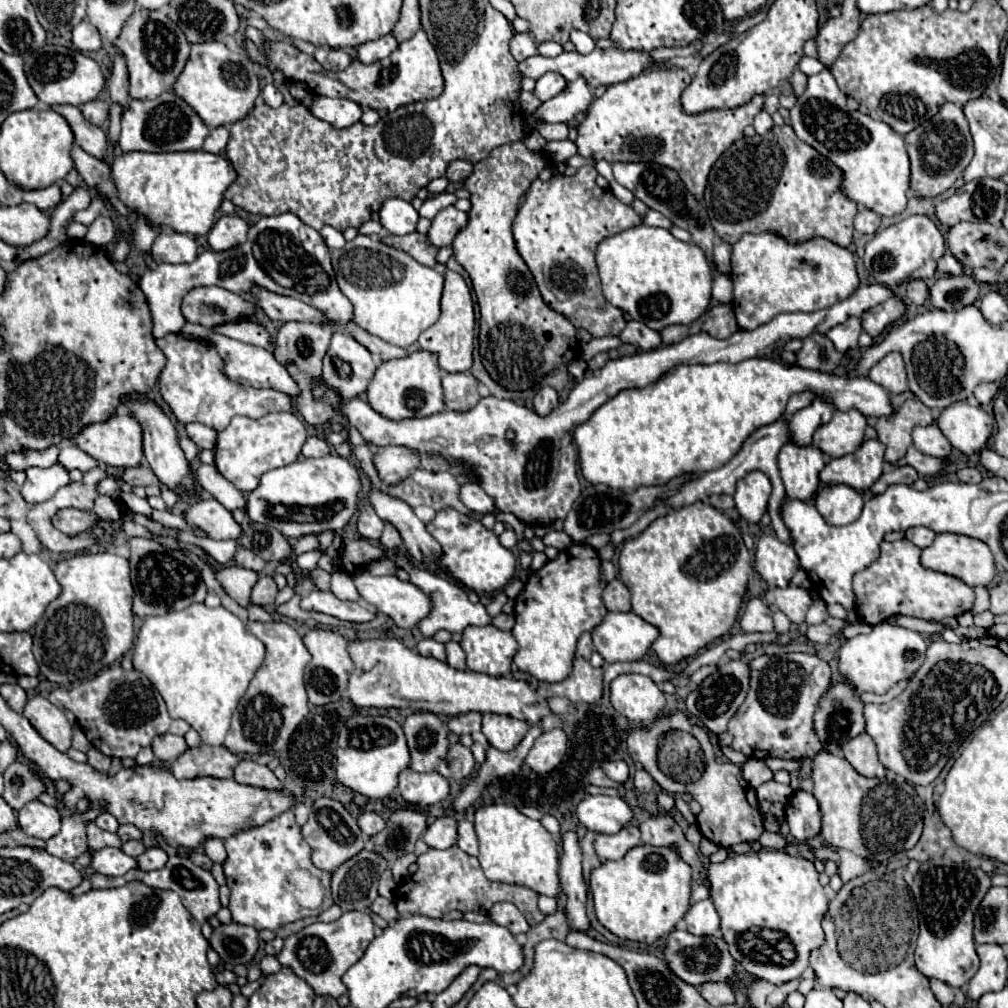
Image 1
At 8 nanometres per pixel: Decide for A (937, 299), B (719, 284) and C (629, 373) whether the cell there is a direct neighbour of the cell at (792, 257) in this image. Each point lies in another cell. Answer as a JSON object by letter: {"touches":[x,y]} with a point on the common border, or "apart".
{"A":"apart","B":{"touches":[733,288]},"C":{"touches":[801,312]}}

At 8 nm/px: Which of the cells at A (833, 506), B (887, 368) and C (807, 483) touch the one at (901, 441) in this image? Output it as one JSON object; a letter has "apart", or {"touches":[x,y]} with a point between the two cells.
{"A":"apart","B":{"touches":[900,392]},"C":"apart"}

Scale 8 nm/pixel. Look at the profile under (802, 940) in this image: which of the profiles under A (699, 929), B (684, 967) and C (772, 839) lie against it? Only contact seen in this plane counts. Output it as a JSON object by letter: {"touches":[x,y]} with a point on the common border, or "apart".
{"A":{"touches":[717,914]},"B":{"touches":[727,946]},"C":{"touches":[772,848]}}

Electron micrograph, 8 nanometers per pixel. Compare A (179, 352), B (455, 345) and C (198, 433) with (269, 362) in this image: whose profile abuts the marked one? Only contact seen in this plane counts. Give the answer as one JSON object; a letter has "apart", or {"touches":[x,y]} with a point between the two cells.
{"A":{"touches":[238,382]},"B":"apart","C":"apart"}

